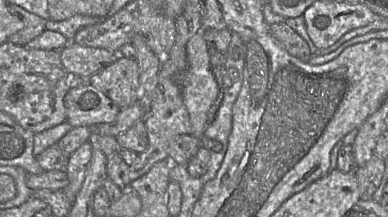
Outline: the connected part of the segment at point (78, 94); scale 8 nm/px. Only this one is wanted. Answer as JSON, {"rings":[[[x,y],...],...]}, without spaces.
{"rings":[[[91,84],[70,89],[64,98],[67,122],[72,127],[94,128],[112,122],[121,108]]]}

